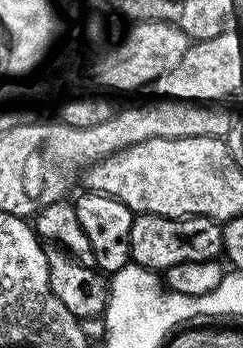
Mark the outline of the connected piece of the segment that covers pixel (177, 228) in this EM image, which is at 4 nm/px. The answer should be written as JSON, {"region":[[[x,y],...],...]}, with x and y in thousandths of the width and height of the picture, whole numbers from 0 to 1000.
{"region":[[[609,615],[551,618],[547,644],[531,652],[531,733],[543,756],[617,776],[675,776],[728,764],[737,753],[835,753],[893,747],[914,733],[914,647],[864,621],[621,621]]]}

